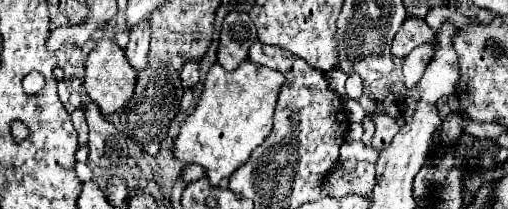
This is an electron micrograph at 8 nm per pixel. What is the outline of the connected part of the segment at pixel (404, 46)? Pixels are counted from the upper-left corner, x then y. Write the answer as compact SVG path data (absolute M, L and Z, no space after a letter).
M409 17L405 19L403 27L397 31L395 39L393 39L393 47L391 47L391 53L395 57L405 57L409 55L415 47L419 45L425 45L425 43L431 43L435 39L435 33L433 29L425 23L425 19L415 19L415 17Z

